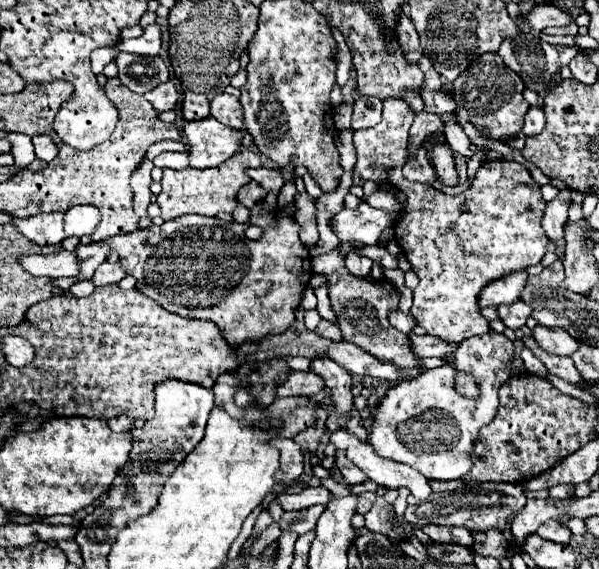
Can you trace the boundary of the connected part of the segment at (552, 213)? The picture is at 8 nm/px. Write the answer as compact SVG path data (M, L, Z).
M553 199L543 209L543 221L541 221L541 225L543 225L547 237L551 241L555 241L557 253L559 253L559 249L565 247L565 241L561 241L561 229L563 229L563 225L567 221L569 203L571 203L571 199Z

